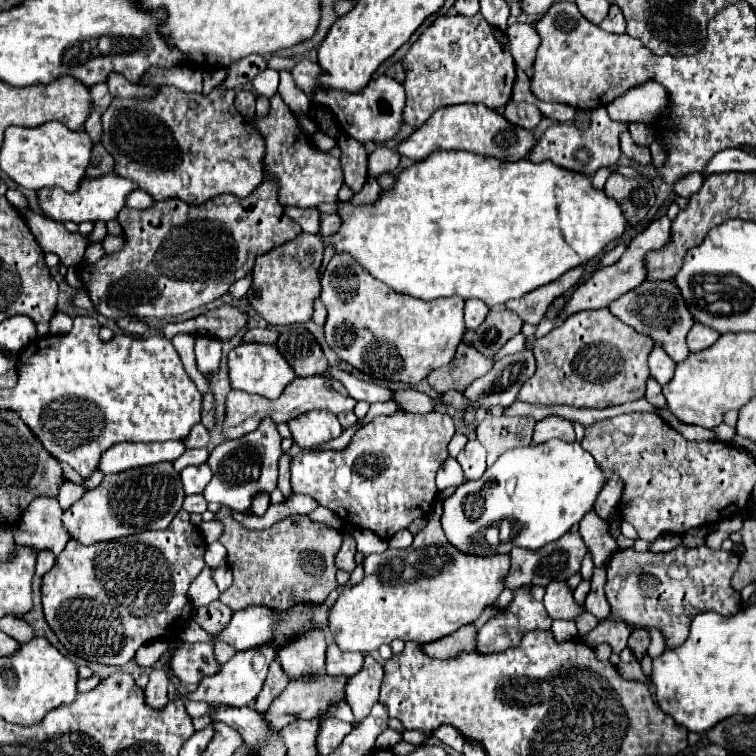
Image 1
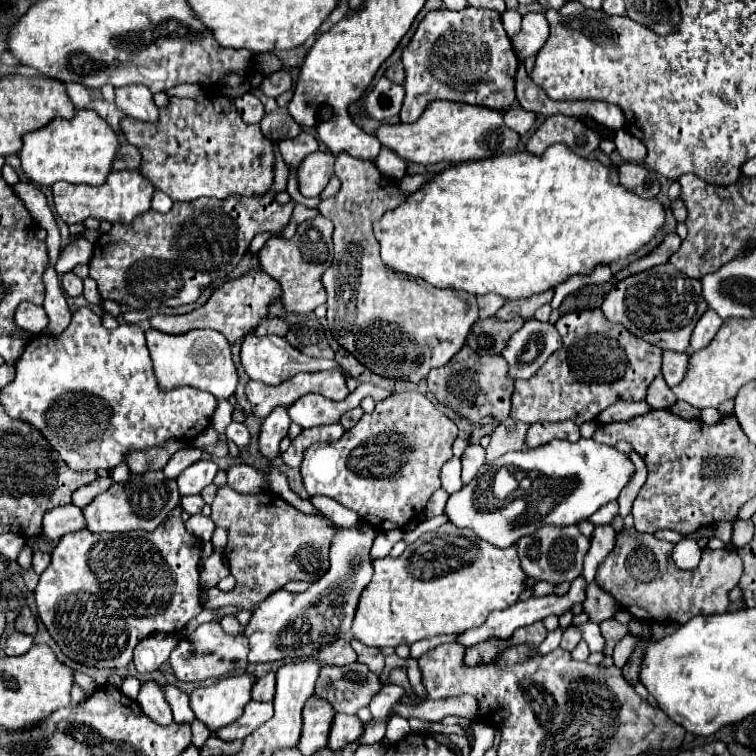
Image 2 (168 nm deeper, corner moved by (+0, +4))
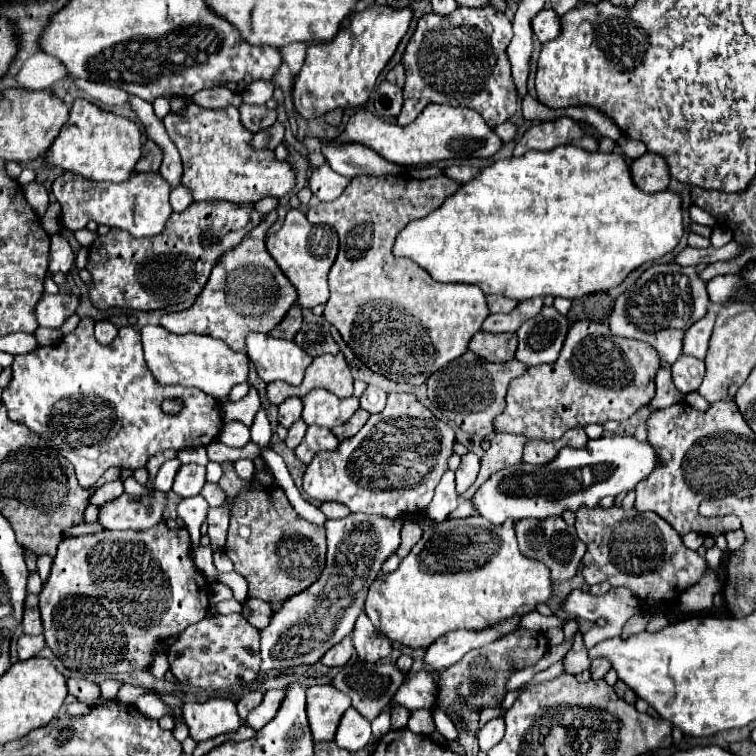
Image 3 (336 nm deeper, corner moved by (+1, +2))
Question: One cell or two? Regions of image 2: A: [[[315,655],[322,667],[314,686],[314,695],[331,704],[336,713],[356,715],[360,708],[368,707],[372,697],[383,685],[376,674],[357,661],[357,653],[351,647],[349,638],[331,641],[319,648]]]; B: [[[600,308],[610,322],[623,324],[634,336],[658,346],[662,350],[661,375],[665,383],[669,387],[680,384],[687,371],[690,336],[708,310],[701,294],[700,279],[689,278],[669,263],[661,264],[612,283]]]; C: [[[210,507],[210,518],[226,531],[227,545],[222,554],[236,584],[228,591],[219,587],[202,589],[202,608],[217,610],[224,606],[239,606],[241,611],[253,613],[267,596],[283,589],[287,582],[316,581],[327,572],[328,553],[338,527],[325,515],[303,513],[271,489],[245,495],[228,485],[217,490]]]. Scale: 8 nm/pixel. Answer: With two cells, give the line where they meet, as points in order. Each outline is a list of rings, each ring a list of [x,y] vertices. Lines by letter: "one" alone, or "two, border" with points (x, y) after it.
A: two, border (356, 661), (340, 666), (332, 664), (322, 665)
B: two, border (662, 351), (670, 349), (672, 351), (689, 352)
C: one

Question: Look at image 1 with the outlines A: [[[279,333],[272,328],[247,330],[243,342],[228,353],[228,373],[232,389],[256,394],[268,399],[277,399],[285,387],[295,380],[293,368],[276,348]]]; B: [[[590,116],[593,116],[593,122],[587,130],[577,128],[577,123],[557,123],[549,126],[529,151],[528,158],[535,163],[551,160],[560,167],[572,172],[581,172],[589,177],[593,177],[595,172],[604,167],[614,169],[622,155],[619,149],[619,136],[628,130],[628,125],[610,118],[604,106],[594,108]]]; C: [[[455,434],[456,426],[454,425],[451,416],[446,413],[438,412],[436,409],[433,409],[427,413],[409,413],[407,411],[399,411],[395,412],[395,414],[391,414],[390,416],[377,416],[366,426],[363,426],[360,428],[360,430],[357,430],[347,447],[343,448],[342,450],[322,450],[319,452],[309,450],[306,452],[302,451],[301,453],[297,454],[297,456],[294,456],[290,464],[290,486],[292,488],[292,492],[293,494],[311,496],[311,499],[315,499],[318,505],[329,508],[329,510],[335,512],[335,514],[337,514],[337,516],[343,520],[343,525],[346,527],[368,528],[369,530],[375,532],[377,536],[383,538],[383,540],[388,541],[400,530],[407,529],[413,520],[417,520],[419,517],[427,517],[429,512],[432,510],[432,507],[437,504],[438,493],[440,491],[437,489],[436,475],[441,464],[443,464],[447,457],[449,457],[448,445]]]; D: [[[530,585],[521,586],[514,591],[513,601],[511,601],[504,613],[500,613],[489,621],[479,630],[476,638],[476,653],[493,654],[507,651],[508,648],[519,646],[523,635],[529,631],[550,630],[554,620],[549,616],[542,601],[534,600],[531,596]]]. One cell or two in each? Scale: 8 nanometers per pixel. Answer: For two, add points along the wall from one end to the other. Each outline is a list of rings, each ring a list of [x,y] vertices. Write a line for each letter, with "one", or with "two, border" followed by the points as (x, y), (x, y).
A: two, border (243, 341), (273, 343), (275, 345)
B: one
C: one
D: one

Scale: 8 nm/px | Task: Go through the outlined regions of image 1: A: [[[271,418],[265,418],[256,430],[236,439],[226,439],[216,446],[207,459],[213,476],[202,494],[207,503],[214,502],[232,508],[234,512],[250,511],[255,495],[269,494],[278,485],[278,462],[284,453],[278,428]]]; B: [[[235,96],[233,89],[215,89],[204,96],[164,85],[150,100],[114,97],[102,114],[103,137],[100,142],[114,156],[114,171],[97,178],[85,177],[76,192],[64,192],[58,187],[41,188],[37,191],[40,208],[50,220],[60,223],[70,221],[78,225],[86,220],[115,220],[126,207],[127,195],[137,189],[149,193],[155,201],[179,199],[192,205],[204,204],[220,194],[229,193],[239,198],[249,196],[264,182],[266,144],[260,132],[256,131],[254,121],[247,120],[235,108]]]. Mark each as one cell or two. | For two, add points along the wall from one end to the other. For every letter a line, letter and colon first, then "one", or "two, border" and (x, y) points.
A: one
B: two, border (113, 171), (132, 179), (139, 188)

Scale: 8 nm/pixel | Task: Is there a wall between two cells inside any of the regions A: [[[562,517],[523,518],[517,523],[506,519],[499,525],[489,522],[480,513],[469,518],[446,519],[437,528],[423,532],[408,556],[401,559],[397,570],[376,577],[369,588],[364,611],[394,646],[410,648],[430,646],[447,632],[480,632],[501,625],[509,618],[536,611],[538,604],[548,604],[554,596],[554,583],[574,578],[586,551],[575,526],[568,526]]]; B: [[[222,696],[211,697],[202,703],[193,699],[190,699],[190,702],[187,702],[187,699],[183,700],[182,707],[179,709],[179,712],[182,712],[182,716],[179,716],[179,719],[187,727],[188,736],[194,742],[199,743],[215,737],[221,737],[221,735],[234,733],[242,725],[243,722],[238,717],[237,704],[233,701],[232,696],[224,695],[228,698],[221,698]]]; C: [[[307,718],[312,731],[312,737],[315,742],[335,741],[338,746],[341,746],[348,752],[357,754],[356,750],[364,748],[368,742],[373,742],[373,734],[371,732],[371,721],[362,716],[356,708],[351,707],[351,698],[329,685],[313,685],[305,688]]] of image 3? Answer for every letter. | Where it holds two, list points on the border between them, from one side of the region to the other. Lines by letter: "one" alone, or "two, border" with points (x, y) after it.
A: two, border (515, 523), (518, 548), (529, 557), (542, 561), (549, 569), (554, 582)
B: one
C: two, border (350, 706), (341, 715), (334, 735), (335, 740)

